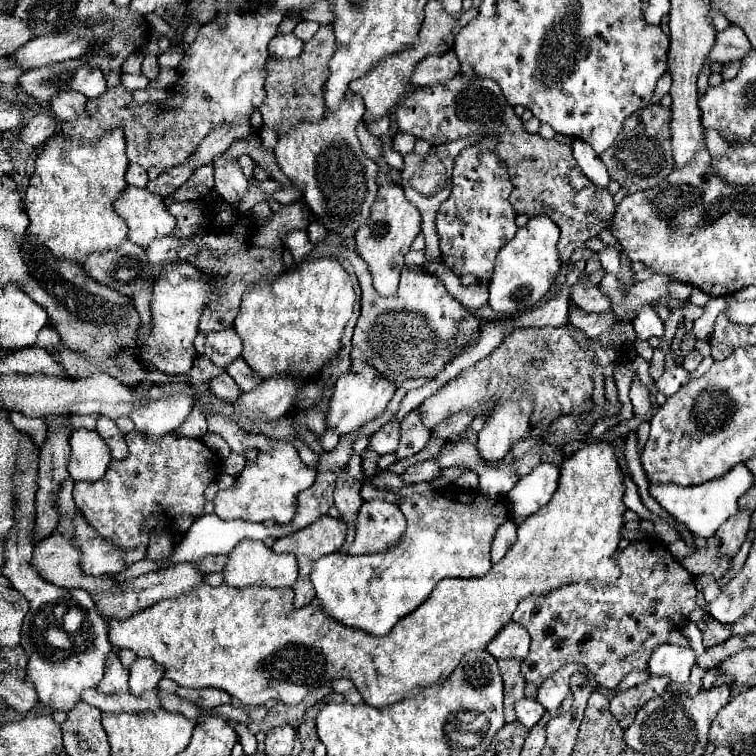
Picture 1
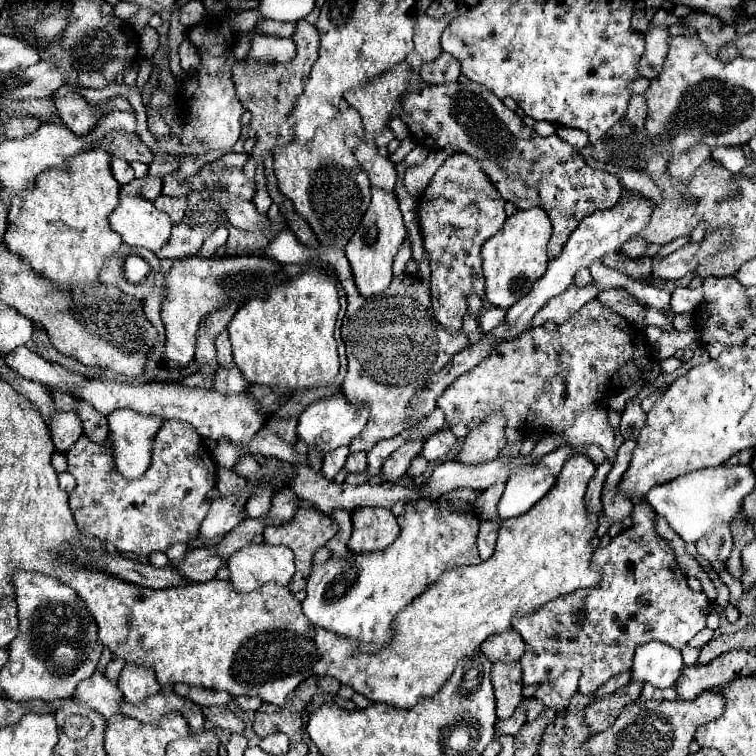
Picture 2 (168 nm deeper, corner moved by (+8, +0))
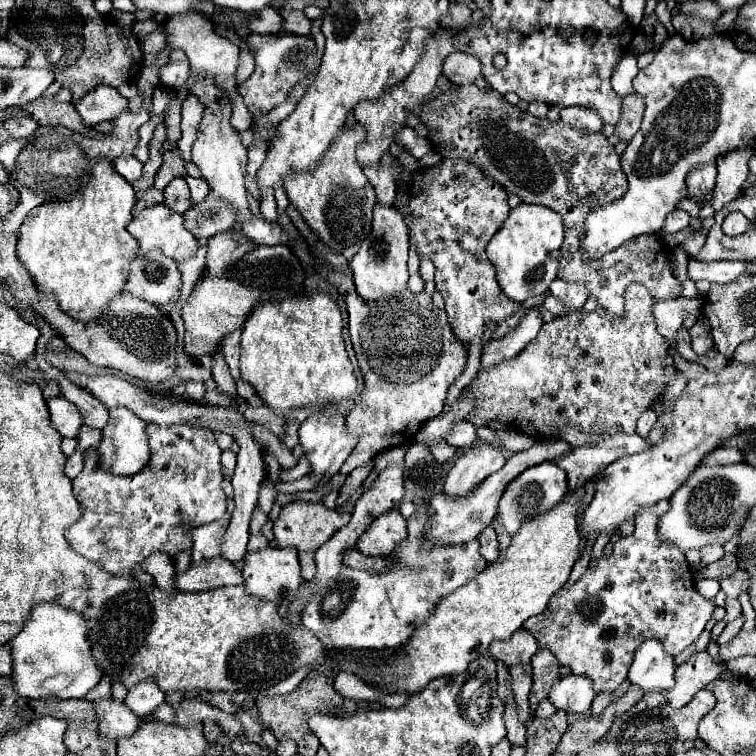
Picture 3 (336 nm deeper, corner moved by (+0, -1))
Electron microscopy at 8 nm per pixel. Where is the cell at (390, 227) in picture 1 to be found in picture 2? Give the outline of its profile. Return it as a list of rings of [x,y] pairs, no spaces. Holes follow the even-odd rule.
[[[372,187],[372,201],[368,211],[362,217],[360,227],[352,235],[352,239],[346,245],[346,257],[354,271],[354,281],[362,297],[372,297],[382,291],[392,281],[392,261],[396,251],[406,239],[406,229],[402,221],[402,213],[398,209],[398,199],[394,193],[382,191],[380,187]]]

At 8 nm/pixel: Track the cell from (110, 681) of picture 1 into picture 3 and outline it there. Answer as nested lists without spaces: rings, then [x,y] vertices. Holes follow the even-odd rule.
[[[104,698],[104,700],[96,700],[94,704],[96,704],[98,718],[108,726],[108,732],[114,726],[120,730],[120,734],[128,734],[130,728],[132,728],[130,734],[134,734],[136,728],[140,726],[140,718],[134,716],[134,712],[130,712],[130,708],[126,708],[126,704],[122,704],[122,702],[114,702],[112,698]]]

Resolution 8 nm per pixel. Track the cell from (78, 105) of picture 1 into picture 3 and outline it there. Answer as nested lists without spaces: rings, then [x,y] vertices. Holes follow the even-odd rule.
[[[98,84],[76,104],[76,110],[80,112],[82,120],[88,126],[96,126],[98,122],[104,122],[104,120],[114,120],[126,108],[128,108],[128,100],[120,96],[116,88],[106,84]]]

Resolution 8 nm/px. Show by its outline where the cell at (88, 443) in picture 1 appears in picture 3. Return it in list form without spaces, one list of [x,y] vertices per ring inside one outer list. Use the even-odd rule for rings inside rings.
[[[56,396],[48,400],[48,410],[50,410],[50,420],[52,426],[66,438],[76,438],[78,430],[82,426],[82,416],[74,404],[70,404],[66,398]]]

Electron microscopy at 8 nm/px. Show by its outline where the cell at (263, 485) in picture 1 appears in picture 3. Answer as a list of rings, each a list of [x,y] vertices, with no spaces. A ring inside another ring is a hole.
[[[226,514],[222,520],[214,520],[204,526],[196,526],[190,530],[192,536],[192,564],[204,564],[216,556],[220,556],[222,546],[222,532],[226,530],[226,524],[230,522],[230,516]]]

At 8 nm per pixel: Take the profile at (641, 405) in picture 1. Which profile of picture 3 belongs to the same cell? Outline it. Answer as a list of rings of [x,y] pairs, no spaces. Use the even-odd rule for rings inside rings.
[[[648,408],[648,410],[638,418],[638,428],[636,428],[636,432],[638,432],[640,436],[644,436],[644,438],[646,438],[646,436],[650,434],[650,430],[652,430],[652,426],[654,426],[656,418],[658,418],[658,416],[656,416],[656,412]]]

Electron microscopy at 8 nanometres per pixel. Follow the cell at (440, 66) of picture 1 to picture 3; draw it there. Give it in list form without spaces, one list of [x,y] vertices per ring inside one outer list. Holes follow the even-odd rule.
[[[454,52],[444,62],[444,74],[452,84],[470,84],[474,82],[482,72],[482,64],[476,56]]]

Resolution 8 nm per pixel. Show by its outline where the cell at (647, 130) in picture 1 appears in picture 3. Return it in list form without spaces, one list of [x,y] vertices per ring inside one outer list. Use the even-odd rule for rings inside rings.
[[[638,94],[622,96],[622,112],[620,112],[620,120],[618,120],[616,130],[614,130],[618,134],[618,138],[628,142],[638,132],[642,116],[644,116],[642,96],[638,96]]]

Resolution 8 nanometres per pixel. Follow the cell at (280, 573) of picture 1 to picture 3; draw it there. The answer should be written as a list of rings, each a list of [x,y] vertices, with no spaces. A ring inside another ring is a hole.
[[[288,546],[288,548],[264,548],[260,552],[248,552],[244,556],[244,568],[242,568],[242,576],[244,576],[244,586],[248,594],[266,598],[274,604],[282,604],[286,602],[296,590],[298,586],[304,582],[302,574],[300,574],[300,562],[298,562],[298,552],[296,548]]]

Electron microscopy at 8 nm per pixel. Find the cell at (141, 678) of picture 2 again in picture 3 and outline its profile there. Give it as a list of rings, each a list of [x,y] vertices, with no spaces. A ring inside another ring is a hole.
[[[146,680],[146,682],[140,682],[128,690],[124,704],[138,718],[142,718],[142,716],[152,714],[160,704],[164,704],[164,698],[166,698],[166,694],[158,688],[158,684],[154,684],[154,680]]]

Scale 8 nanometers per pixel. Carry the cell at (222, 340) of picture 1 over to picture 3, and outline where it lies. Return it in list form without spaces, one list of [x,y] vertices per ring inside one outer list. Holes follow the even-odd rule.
[[[234,330],[226,340],[222,342],[222,354],[228,362],[228,368],[234,378],[240,378],[239,360],[240,360],[240,330]]]

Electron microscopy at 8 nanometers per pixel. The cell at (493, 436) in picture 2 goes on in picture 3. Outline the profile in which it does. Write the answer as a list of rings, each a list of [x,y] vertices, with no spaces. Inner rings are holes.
[[[474,444],[456,460],[448,478],[444,482],[444,492],[448,496],[470,494],[484,478],[504,466],[502,452],[492,444]]]

